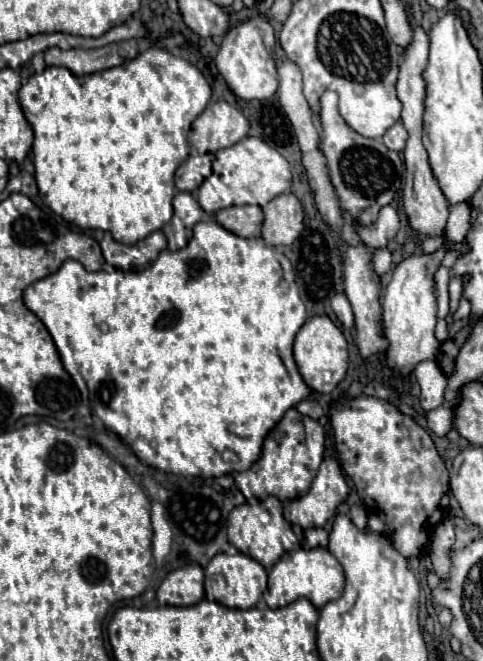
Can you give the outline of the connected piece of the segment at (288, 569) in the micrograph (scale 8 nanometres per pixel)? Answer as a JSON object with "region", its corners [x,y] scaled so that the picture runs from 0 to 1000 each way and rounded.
{"region":[[[671,828],[650,831],[609,831],[588,837],[580,849],[555,867],[553,891],[545,899],[555,918],[588,918],[621,903],[634,903],[650,918],[671,918],[679,909],[700,906],[712,891],[712,867],[704,852]]]}

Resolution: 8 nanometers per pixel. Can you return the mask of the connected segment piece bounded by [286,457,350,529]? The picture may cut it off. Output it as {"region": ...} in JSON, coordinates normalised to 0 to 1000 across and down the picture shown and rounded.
{"region":[[[692,691],[671,694],[642,743],[596,761],[596,788],[625,800],[671,797],[692,779],[704,761],[725,749],[725,737]]]}

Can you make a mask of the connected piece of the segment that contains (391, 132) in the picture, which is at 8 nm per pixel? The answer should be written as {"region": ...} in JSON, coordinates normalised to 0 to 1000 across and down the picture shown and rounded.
{"region":[[[820,186],[812,189],[799,201],[795,201],[795,219],[812,228],[832,228],[836,219],[841,219],[841,210],[845,210],[845,198],[836,195],[832,186]]]}

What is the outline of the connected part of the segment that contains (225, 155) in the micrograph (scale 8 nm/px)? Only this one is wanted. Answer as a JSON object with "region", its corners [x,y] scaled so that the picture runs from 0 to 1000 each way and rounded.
{"region":[[[505,207],[497,216],[447,228],[447,241],[439,247],[439,265],[410,286],[410,307],[431,325],[480,310],[547,313],[567,298],[596,292],[600,274],[605,274],[600,250],[571,225],[555,222],[542,210]]]}

